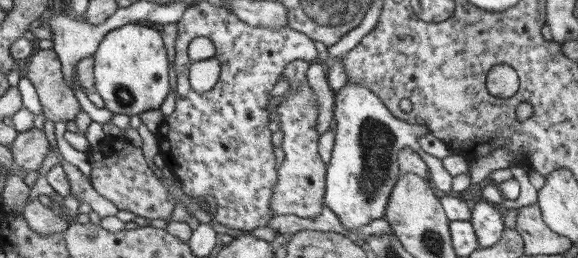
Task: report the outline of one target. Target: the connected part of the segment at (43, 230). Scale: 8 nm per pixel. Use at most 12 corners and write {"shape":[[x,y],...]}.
{"shape":[[37,197],[22,216],[40,235],[64,233],[69,222]]}

